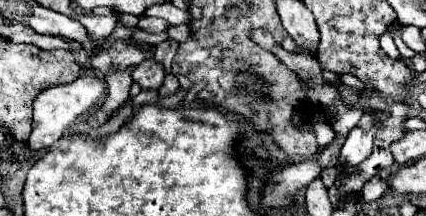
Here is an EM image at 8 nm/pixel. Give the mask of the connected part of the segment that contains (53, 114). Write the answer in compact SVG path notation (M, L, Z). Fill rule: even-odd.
M83 69L81 75L71 83L51 85L49 89L43 89L33 101L33 131L29 137L29 147L31 149L51 147L81 113L101 103L103 99L105 99L105 83L99 81L99 77L87 69Z

